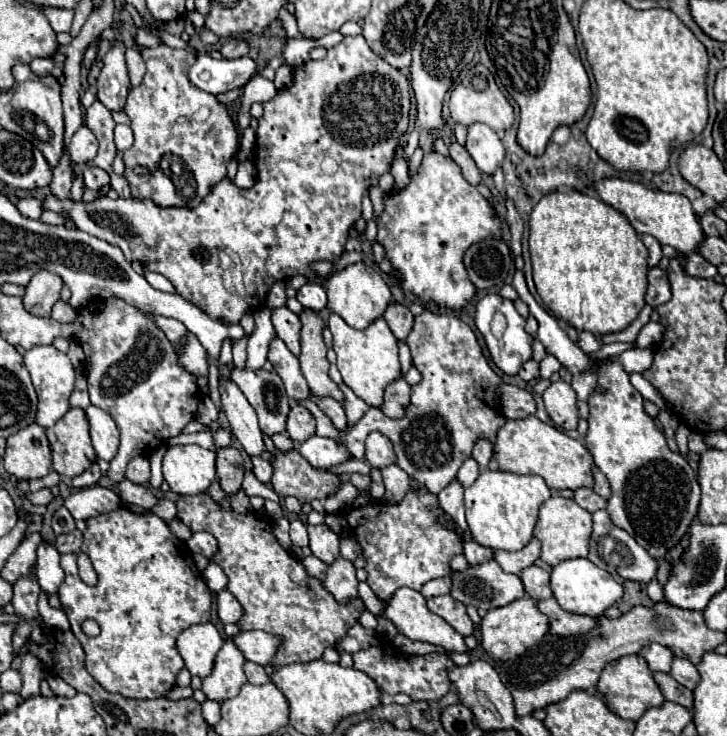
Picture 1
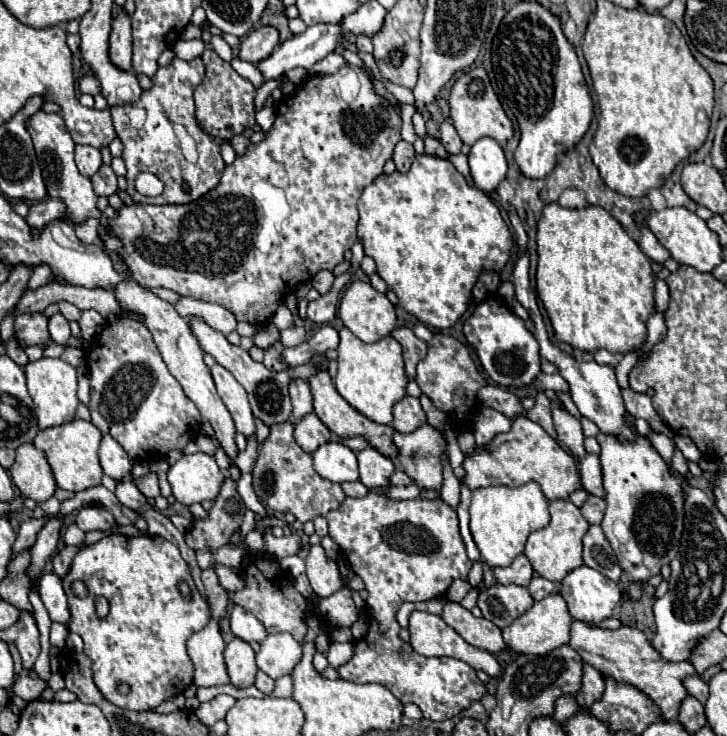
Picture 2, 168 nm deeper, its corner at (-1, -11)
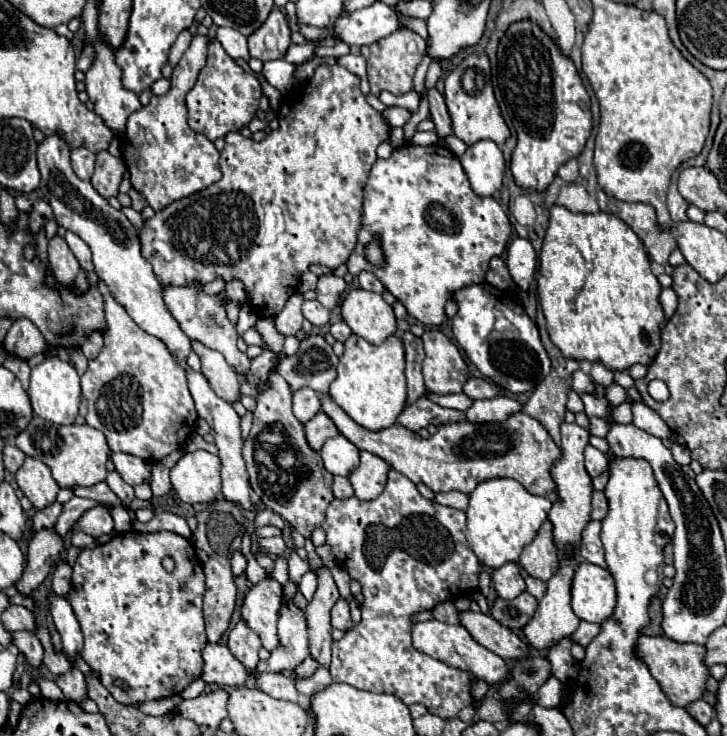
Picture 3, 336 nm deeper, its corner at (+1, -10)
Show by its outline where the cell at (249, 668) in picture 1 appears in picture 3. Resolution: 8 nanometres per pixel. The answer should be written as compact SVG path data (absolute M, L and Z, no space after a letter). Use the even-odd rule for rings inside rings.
M260 674L260 676L256 676L256 680L260 684L260 690L270 694L272 698L298 702L298 690L296 690L292 678L286 678L282 674Z

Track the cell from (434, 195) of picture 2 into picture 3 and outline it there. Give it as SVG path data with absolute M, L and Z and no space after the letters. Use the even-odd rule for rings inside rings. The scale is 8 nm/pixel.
M404 144L396 148L390 158L378 158L372 166L368 184L364 188L364 214L362 228L358 232L360 244L346 266L354 276L358 276L362 270L372 272L386 286L386 290L390 290L396 300L406 306L410 316L426 326L440 326L446 320L444 304L450 300L450 296L468 284L484 282L490 258L502 256L510 234L512 226L502 206L494 198L480 198L474 194L460 160L446 146ZM376 234L382 236L382 250L386 256L384 268L372 266L362 254L364 244Z

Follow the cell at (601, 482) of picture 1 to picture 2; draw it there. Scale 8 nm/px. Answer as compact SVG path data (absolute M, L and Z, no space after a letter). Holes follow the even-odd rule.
M586 455L580 461L580 479L582 487L600 499L604 499L604 487L602 487L602 471L600 471L600 461L598 455Z

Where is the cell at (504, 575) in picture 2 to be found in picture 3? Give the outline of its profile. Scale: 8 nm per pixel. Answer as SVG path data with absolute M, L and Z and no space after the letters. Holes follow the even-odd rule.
M514 562L496 568L492 572L492 584L494 584L498 596L504 600L514 600L526 588L524 580L520 576L520 568Z

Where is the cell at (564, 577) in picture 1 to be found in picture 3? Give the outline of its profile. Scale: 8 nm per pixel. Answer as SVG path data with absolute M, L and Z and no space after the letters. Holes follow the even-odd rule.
M580 562L572 582L572 608L580 620L602 624L616 606L614 578L606 568Z

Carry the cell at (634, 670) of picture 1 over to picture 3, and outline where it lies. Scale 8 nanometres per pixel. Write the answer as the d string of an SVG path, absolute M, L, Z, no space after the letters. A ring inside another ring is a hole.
M642 634L638 638L636 652L638 652L638 658L642 658L648 664L652 676L660 682L662 690L666 692L666 696L670 698L674 706L688 706L702 698L706 690L706 680L710 676L710 668L702 662L702 658L706 656L704 646L692 644L692 642L680 644L666 636L644 636Z

